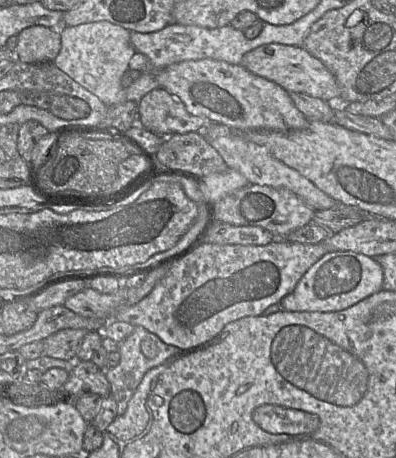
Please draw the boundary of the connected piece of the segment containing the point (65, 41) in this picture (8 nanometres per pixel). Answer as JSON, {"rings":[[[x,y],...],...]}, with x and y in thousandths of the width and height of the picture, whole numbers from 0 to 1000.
{"rings":[[[247,46],[167,59],[152,79],[154,109],[134,133],[144,148],[273,234],[321,218],[306,172],[326,153],[326,135],[343,116],[328,68],[273,46]]]}

